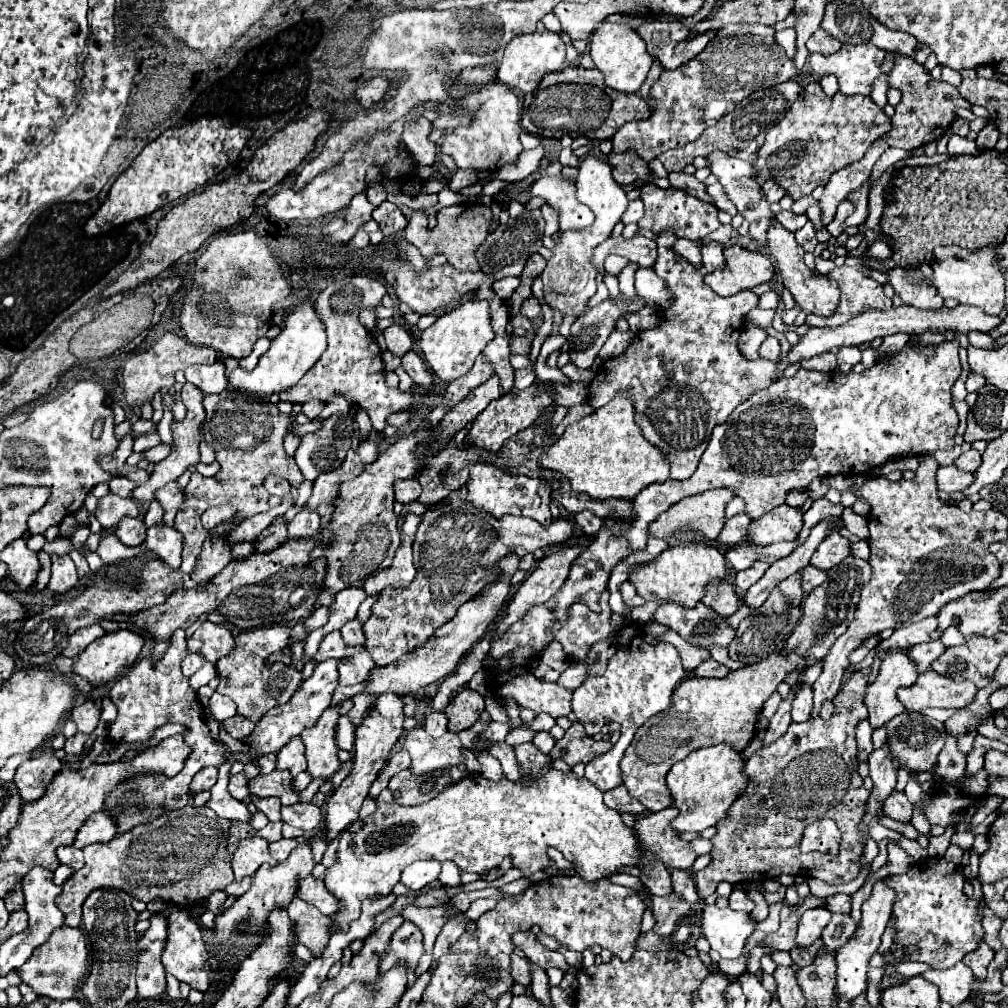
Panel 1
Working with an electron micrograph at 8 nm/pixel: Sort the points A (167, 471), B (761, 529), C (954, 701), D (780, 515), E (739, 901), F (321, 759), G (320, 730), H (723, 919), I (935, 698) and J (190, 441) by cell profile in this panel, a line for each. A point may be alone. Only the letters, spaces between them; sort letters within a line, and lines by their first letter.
A J
B D
C I
E
F G
H

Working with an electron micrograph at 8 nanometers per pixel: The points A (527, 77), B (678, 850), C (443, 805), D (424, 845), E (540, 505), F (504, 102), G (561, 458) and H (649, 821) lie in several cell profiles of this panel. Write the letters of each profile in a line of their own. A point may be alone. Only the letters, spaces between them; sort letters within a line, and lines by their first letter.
A
B H
C D
E
F
G

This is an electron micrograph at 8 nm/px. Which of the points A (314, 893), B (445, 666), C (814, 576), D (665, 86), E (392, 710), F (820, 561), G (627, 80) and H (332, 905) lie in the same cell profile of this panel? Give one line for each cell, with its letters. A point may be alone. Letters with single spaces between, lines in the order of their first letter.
A H
B
C
D
E
F
G

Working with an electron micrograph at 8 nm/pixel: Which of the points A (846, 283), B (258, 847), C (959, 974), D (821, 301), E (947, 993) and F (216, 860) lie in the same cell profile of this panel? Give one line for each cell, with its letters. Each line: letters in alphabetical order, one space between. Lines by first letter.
A
B
C E
D
F

